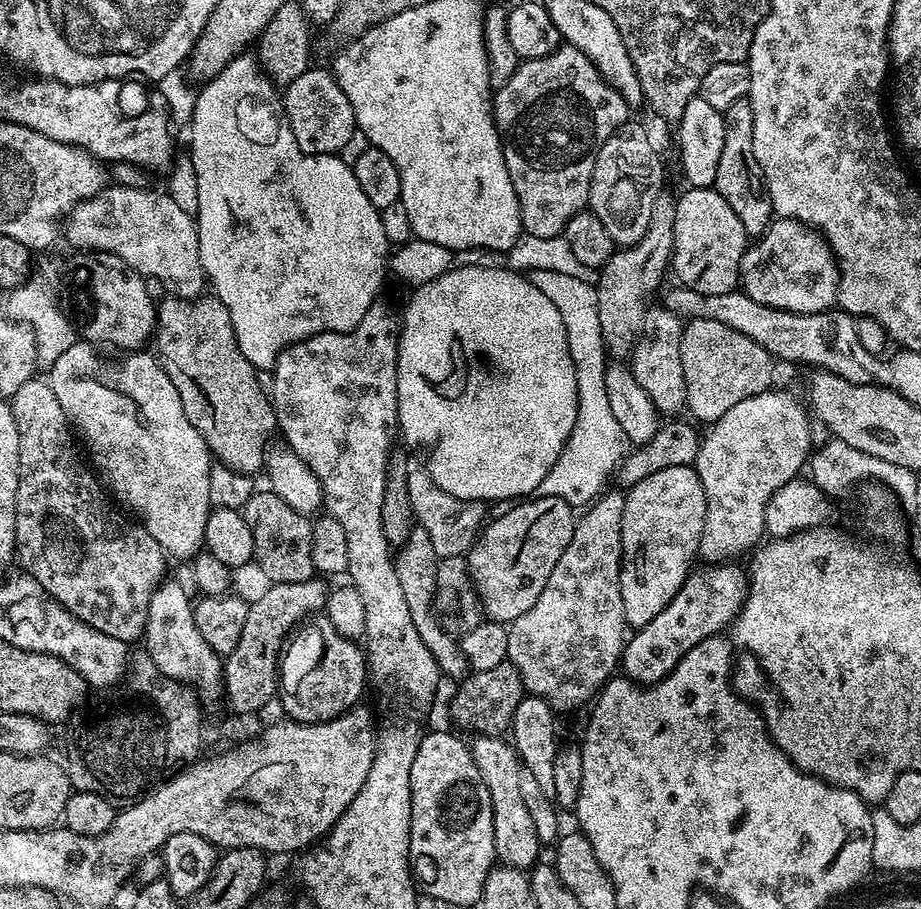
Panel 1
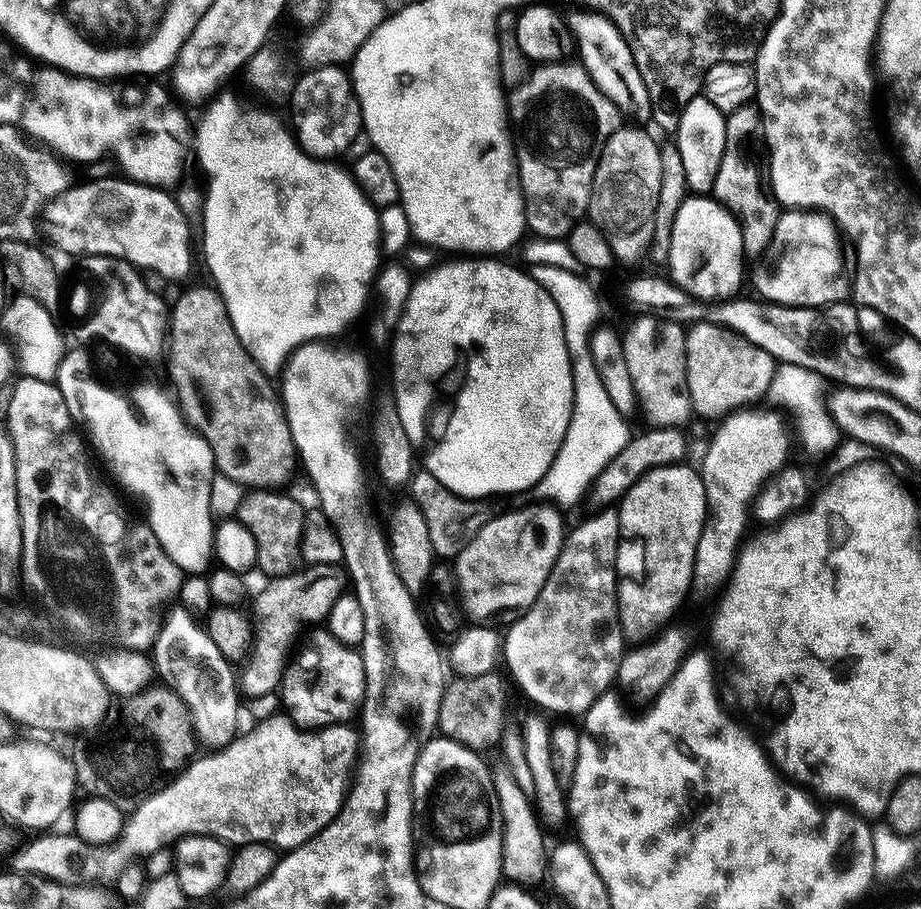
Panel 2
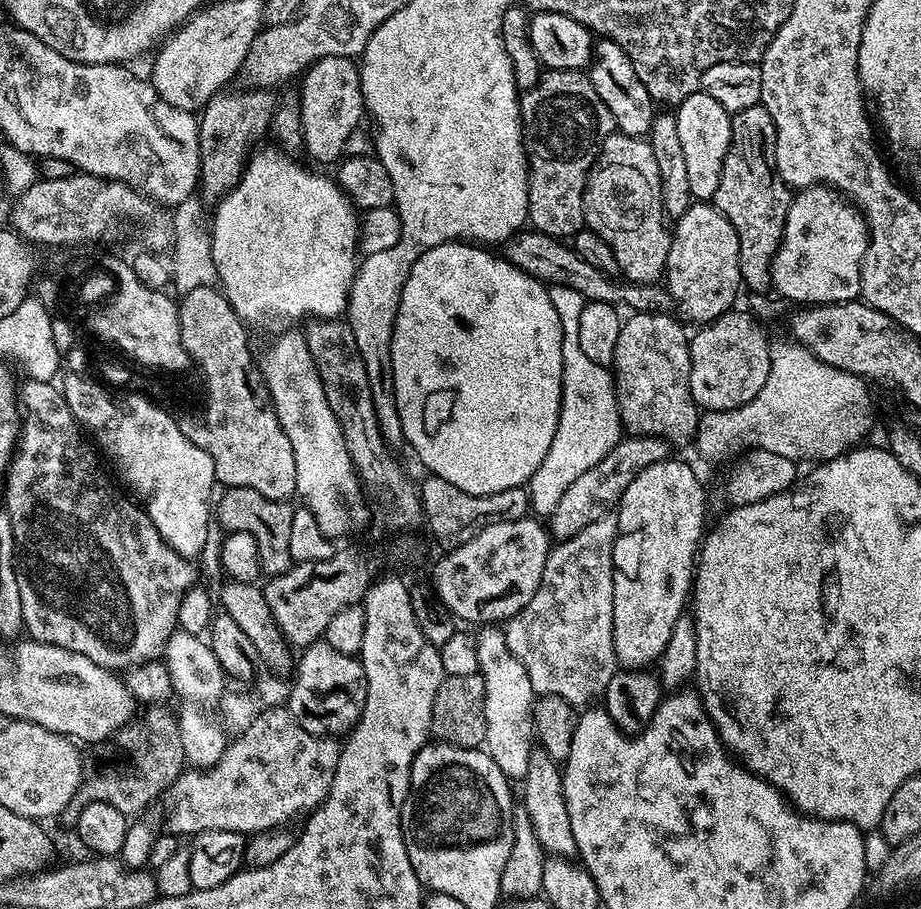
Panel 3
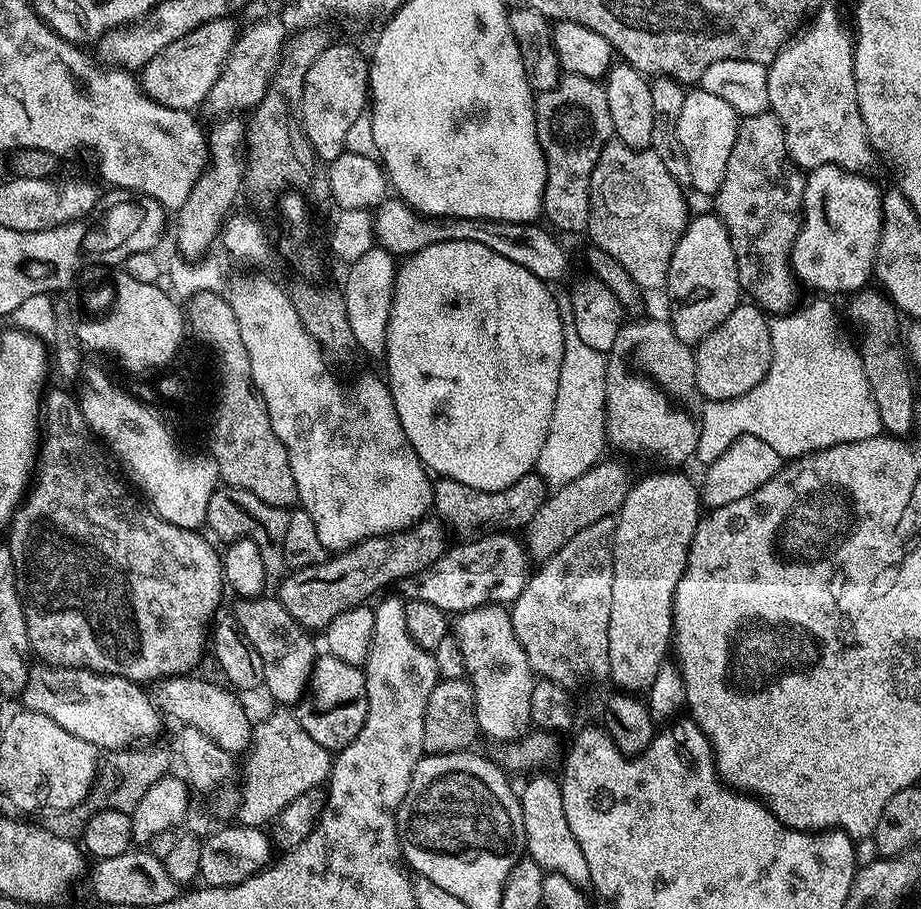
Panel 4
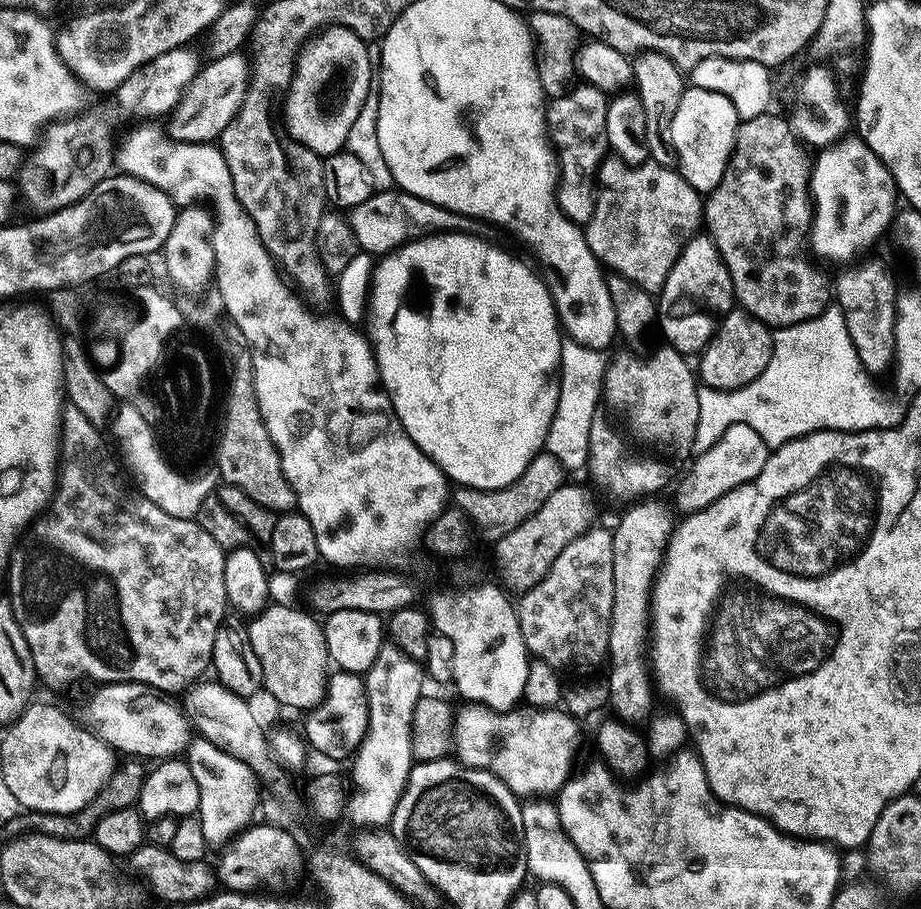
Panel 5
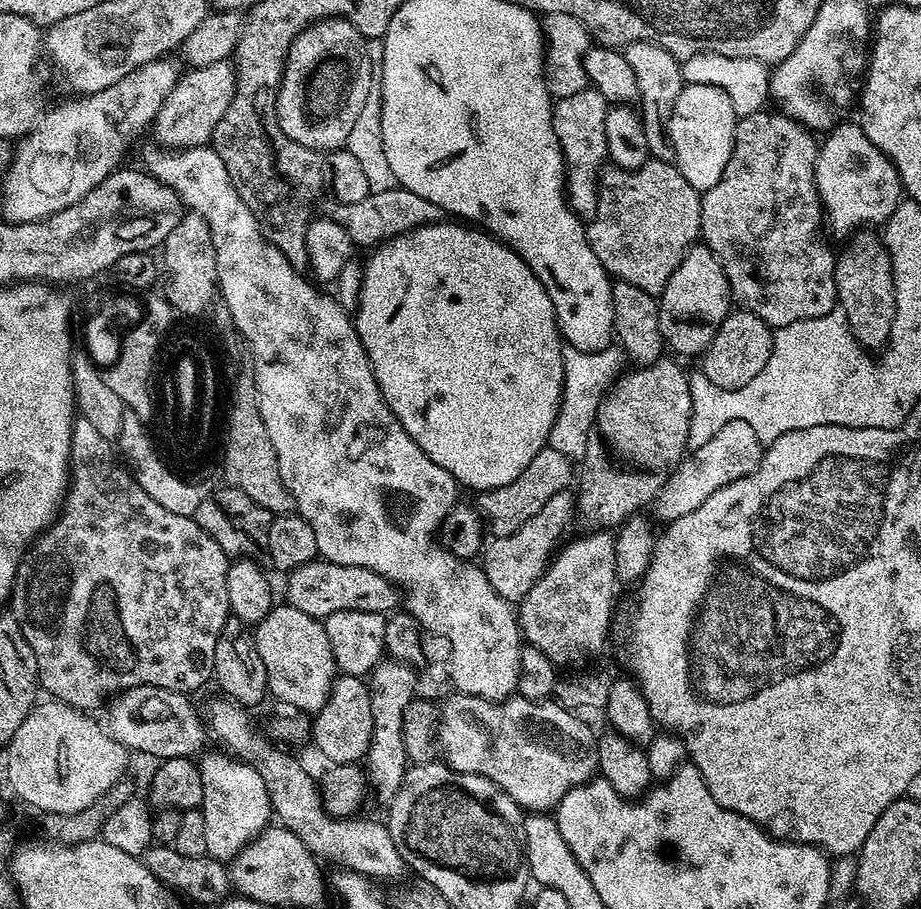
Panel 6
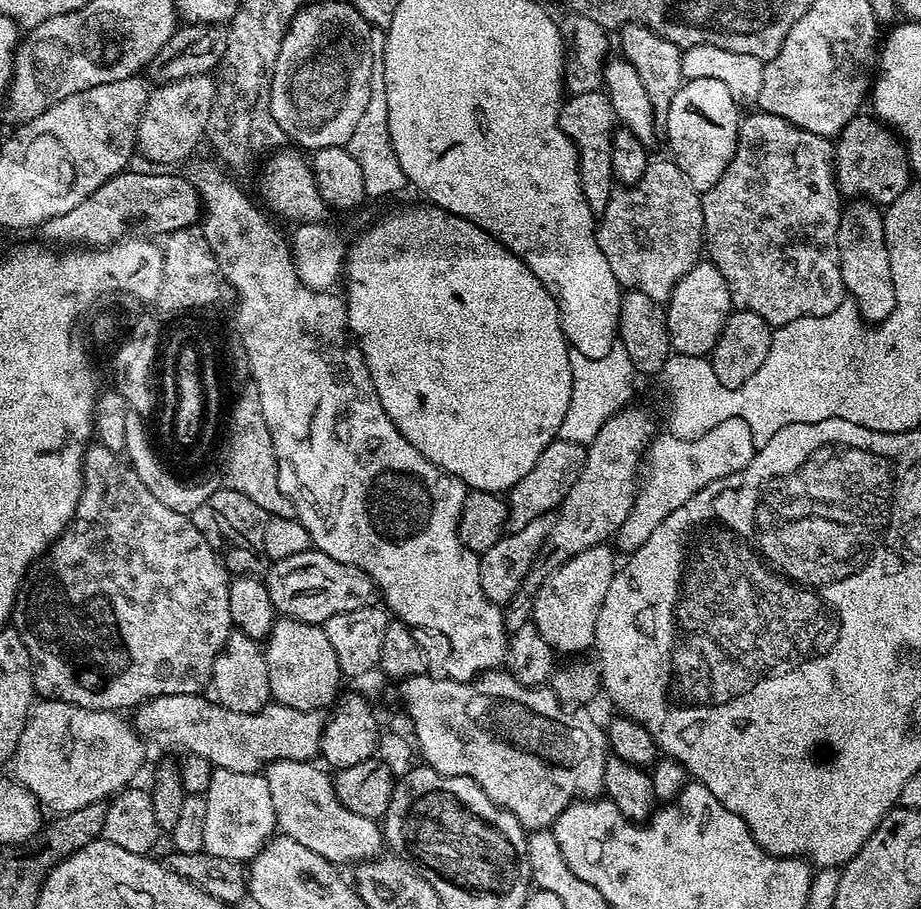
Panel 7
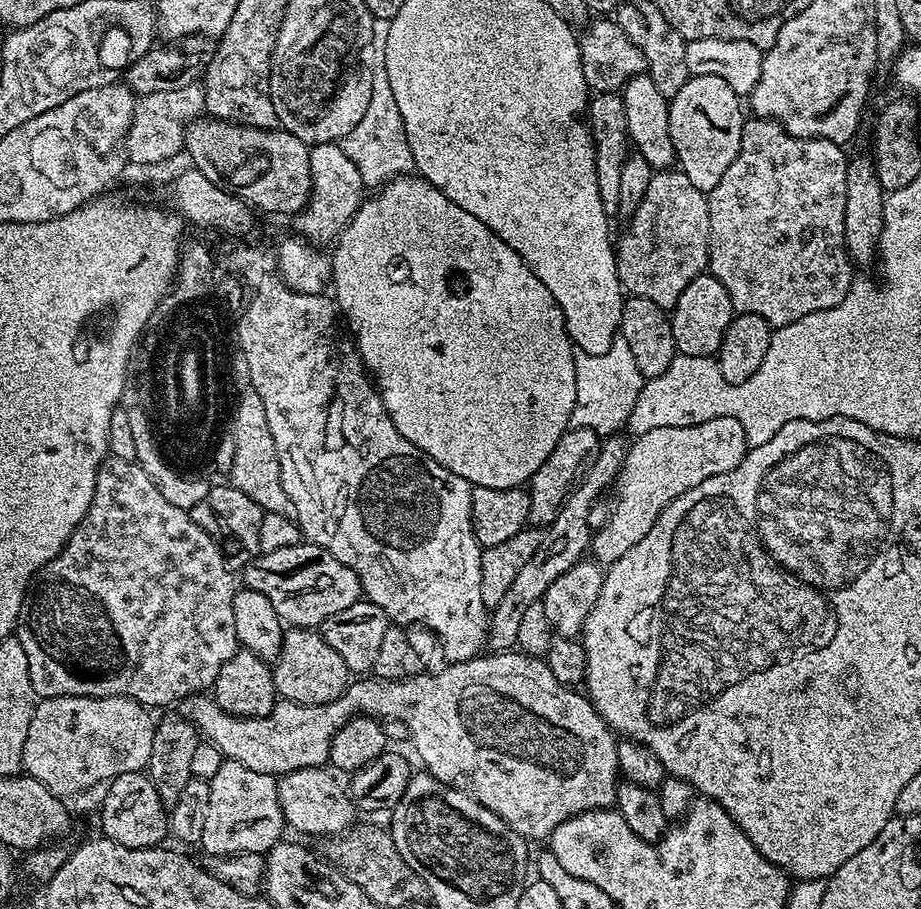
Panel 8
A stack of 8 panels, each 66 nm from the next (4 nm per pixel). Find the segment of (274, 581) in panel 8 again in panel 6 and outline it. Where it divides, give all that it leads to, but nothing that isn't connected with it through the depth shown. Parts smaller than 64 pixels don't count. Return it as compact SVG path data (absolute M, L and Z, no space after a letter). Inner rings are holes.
M317 558L311 560L310 562L306 562L306 566L298 566L295 570L293 570L293 572L287 573L286 580L288 580L288 585L285 586L284 592L286 595L288 595L285 596L287 603L294 605L298 610L302 610L302 614L310 614L311 616L315 616L317 618L329 616L338 610L370 610L371 612L383 612L388 614L391 613L393 609L395 609L397 605L401 603L402 600L401 593L398 591L396 585L389 582L386 578L382 578L382 574L378 574L374 570L366 570L362 566L346 566L345 564L335 564L334 562L330 562L329 560L323 558Z

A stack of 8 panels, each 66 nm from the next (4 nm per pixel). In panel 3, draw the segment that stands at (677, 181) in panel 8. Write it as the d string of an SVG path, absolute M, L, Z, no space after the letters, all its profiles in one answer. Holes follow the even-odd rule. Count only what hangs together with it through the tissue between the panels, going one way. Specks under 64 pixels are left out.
M613 132L606 138L606 142L602 142L596 161L588 171L588 181L584 187L584 223L587 231L598 234L598 238L602 238L602 242L606 242L610 250L614 250L620 276L625 281L634 284L654 284L665 275L672 245L672 232L664 222L666 223L666 215L658 164L649 141L638 136Z

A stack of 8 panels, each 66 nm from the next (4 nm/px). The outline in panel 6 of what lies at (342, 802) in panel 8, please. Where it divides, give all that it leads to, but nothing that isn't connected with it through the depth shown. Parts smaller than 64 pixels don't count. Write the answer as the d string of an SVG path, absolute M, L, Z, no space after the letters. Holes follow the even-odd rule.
M227 698L219 699L210 701L202 708L202 719L211 739L213 736L220 743L217 745L223 746L236 759L249 764L251 768L258 770L258 774L262 774L262 782L266 782L275 819L298 838L302 838L313 856L324 862L333 860L340 864L336 866L341 869L361 872L363 876L376 882L396 880L406 872L404 859L402 854L398 854L398 846L394 846L394 838L390 838L387 823L332 816L324 809L324 799L320 796L317 777L312 777L288 753L291 751L277 746L265 733L264 737L252 725L251 718L244 713L247 711L241 705Z

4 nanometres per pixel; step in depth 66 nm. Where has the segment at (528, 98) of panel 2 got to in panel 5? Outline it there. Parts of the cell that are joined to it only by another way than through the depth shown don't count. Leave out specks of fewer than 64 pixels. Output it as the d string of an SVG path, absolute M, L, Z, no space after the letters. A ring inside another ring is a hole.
M580 82L555 97L546 108L547 137L555 151L558 165L556 201L562 214L566 214L570 222L581 226L586 226L594 214L598 187L596 174L604 157L610 152L606 138L608 102L609 97L601 88Z

